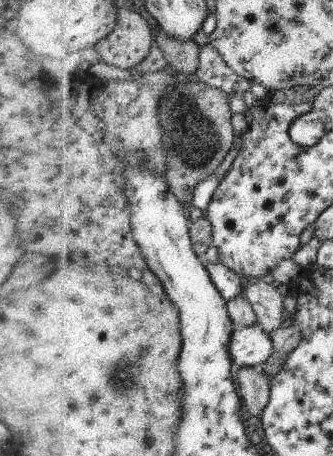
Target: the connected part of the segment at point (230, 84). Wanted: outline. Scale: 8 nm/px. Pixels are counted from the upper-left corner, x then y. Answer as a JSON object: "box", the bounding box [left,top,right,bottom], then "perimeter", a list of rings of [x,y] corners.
{"box":[199,45,253,95],"perimeter":[[[213,45],[202,47],[199,79],[208,86],[222,89],[229,95],[243,95],[253,89],[253,82],[240,76],[223,57],[223,54]]]}

